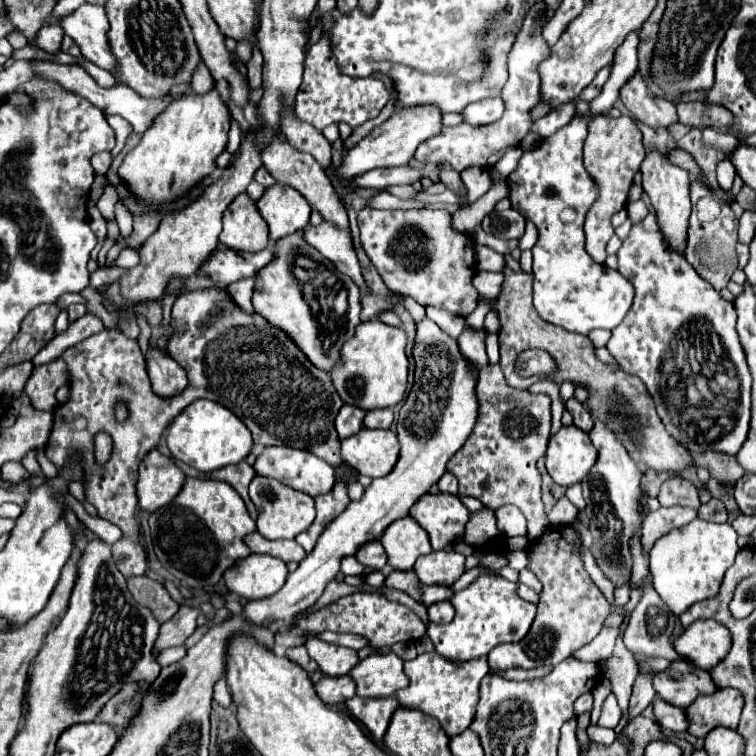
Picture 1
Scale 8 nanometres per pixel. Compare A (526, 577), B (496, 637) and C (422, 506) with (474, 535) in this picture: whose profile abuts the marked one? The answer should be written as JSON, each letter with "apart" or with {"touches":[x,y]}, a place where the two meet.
{"A":"apart","B":{"touches":[491,540]},"C":{"touches":[465,524]}}

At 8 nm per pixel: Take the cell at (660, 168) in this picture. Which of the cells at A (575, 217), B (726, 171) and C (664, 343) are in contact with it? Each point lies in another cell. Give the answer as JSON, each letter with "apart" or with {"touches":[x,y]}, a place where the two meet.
{"A":"apart","B":"apart","C":{"touches":[663,238]}}

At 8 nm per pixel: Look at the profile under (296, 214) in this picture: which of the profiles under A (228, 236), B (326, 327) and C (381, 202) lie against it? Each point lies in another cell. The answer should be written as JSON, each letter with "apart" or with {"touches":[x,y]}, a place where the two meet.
{"A":{"touches":[264,220]},"B":{"touches":[288,233]},"C":"apart"}

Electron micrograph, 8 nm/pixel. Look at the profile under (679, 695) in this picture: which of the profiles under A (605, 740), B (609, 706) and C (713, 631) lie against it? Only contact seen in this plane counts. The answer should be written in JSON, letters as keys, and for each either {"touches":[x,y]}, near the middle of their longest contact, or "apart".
{"A":"apart","B":"apart","C":{"touches":[695,664]}}

